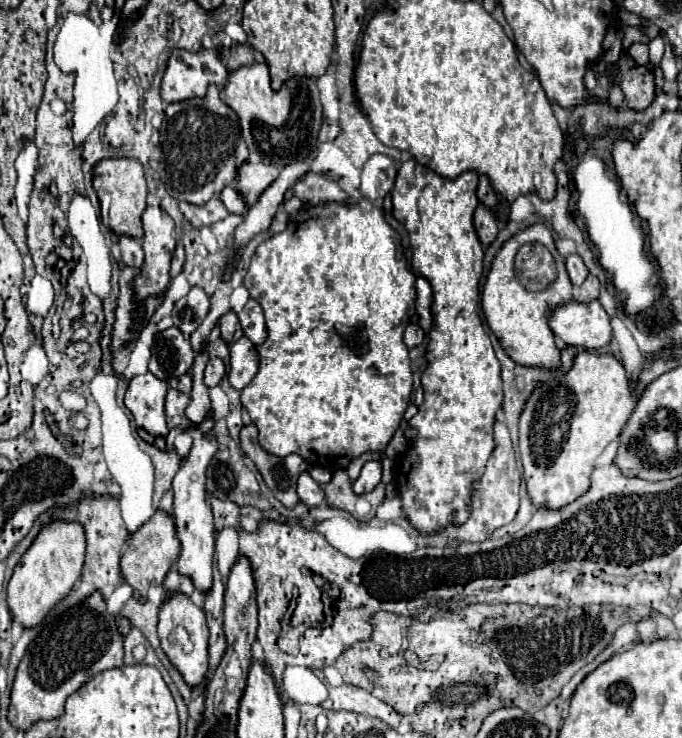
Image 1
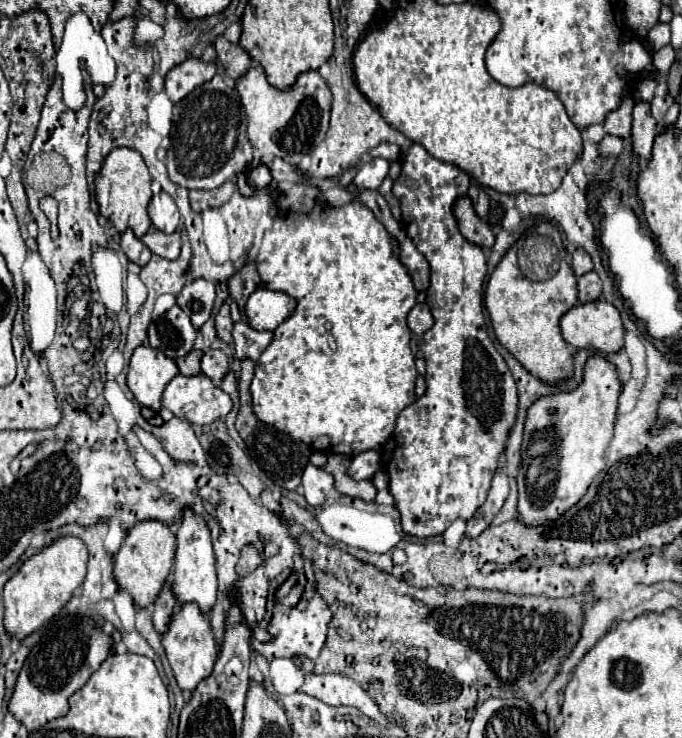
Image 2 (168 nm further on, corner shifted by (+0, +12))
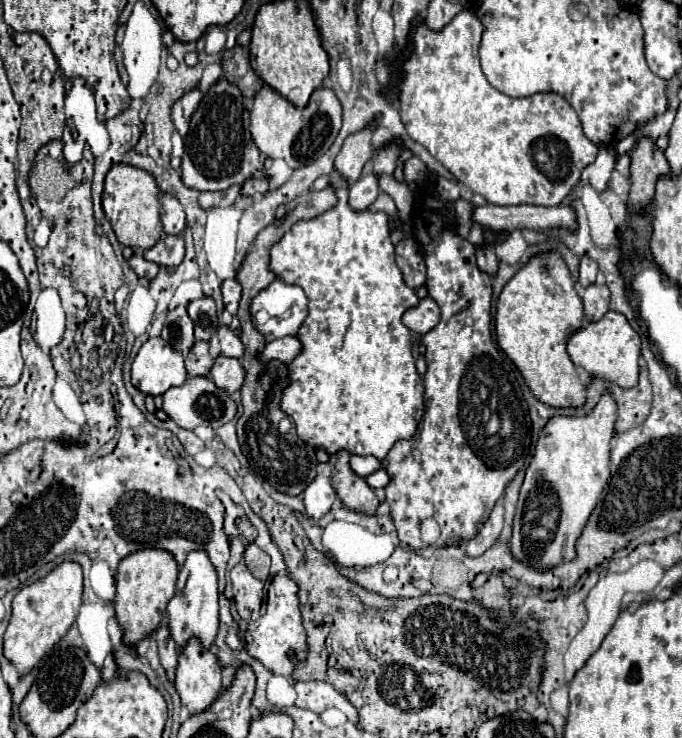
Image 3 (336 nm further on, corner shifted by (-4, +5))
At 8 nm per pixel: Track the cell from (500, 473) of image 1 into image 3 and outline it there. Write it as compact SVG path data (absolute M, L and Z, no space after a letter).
M498 503L494 507L494 511L490 513L488 521L484 523L482 531L472 541L466 543L466 555L478 557L498 541L498 535L502 531L502 517L504 517L504 507L502 507L502 503Z

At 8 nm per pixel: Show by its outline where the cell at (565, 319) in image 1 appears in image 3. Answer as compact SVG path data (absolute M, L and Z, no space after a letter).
M608 311L600 321L588 323L568 339L568 355L576 367L584 367L590 377L616 383L622 389L632 389L640 373L640 335L630 327L626 317L618 311Z

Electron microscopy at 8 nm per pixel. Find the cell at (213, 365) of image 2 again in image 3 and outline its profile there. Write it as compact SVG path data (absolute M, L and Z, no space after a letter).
M220 355L220 357L216 357L216 363L214 363L210 375L212 375L212 381L216 383L216 387L226 389L228 393L234 393L242 387L246 371L238 359Z

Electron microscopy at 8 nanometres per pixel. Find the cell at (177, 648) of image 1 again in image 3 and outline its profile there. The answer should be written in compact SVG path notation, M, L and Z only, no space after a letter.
M190 639L188 647L178 655L176 689L182 705L190 715L206 711L222 693L222 667L210 649L204 649L198 639Z

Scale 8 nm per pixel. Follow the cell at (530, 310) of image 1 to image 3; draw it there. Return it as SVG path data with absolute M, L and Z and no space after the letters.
M544 253L524 265L502 289L496 307L496 339L514 361L536 399L550 407L582 407L586 387L566 351L568 337L584 323L582 301L574 289L570 271L558 253Z

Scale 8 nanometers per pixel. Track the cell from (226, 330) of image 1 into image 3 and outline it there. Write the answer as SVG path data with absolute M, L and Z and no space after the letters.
M222 325L218 329L218 339L220 339L220 347L222 347L222 355L226 357L236 357L242 359L244 355L244 345L240 341L240 337L226 325Z

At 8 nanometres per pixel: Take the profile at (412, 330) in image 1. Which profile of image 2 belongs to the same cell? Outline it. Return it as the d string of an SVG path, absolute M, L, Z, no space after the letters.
M416 304L410 314L408 314L408 328L414 332L414 334L424 334L428 328L432 328L434 324L434 318L428 310L426 304Z

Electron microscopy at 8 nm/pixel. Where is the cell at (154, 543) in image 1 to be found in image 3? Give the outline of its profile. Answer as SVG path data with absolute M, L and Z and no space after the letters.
M162 549L136 551L118 565L114 609L116 609L116 621L124 629L122 635L124 645L136 647L142 639L146 639L160 627L166 615L166 605L176 591L176 579L178 579L178 565L172 559L172 555Z

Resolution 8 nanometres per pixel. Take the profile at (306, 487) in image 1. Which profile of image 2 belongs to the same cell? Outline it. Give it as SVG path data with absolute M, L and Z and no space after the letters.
M308 464L302 474L302 486L304 486L306 502L318 508L326 500L326 494L334 488L334 480L326 470Z

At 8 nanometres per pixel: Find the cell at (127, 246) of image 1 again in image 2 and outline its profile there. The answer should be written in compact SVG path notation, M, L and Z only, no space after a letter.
M126 230L120 238L120 248L128 256L128 260L136 262L138 266L144 266L150 260L150 250L140 242L140 238L134 236L132 230Z

